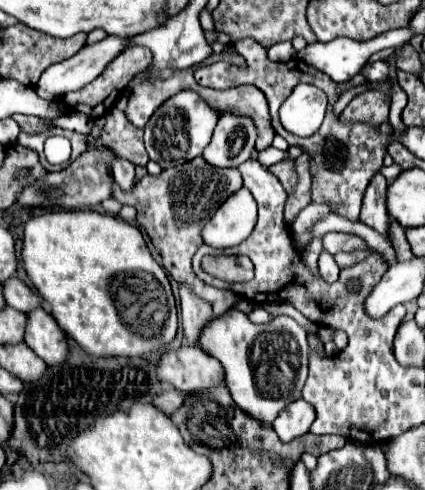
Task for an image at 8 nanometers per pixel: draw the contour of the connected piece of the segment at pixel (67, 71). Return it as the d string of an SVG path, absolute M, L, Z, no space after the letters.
M110 35L110 37L106 37L106 39L102 39L102 41L94 43L94 45L86 45L86 47L82 47L74 57L62 61L62 63L50 65L50 67L42 73L42 77L40 77L38 85L36 85L36 93L38 93L40 97L48 99L48 101L54 101L54 99L58 99L58 97L62 99L64 93L70 93L70 91L82 89L84 85L88 85L90 81L94 81L94 77L100 75L100 73L104 71L104 67L106 67L116 55L120 55L120 53L128 47L128 43L130 43L130 37Z

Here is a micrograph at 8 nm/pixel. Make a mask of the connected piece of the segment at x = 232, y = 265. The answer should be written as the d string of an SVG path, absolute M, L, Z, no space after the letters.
M222 257L218 259L216 269L224 273L224 279L236 283L236 281L248 281L250 269L254 269L254 265L248 257Z

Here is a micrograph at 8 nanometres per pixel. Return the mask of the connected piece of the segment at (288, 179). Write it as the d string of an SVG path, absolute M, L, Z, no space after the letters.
M288 160L288 162L284 162L284 164L282 162L280 166L269 167L269 171L274 173L274 175L280 179L282 186L284 187L285 191L288 191L288 193L292 193L294 183L296 183L296 172L293 163L293 160Z

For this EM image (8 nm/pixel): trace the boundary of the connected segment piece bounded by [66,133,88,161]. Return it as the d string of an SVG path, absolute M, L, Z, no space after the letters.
M66 133L66 135L72 141L72 157L70 157L70 161L72 161L72 159L76 159L86 149L88 135L84 135L84 133Z

